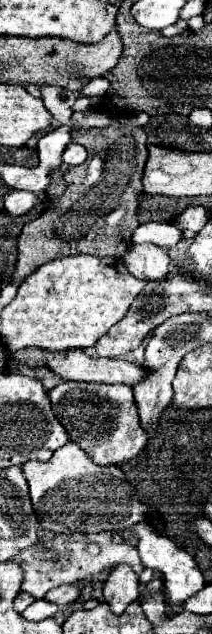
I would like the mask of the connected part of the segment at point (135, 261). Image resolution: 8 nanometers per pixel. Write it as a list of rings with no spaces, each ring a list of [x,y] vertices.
[[[134,244],[134,248],[130,248],[122,260],[128,272],[140,280],[162,282],[168,276],[170,258],[156,244]]]

